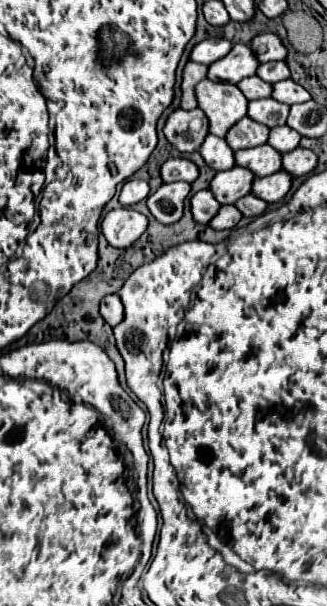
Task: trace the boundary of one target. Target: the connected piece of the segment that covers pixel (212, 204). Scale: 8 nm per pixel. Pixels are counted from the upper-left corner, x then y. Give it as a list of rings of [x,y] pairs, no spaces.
[[[210,190],[196,192],[190,202],[192,202],[192,218],[198,224],[208,224],[220,208],[220,204],[214,200],[214,194]]]

